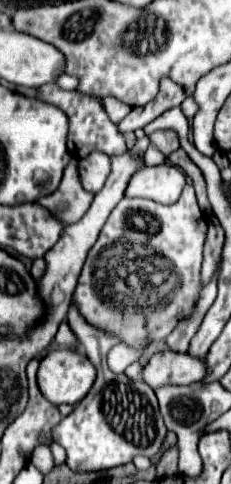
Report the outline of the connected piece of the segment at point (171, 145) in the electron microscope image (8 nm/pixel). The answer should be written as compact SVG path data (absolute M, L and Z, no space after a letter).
M156 130L150 134L150 142L156 144L164 152L164 156L180 148L180 140L176 138L174 130Z

